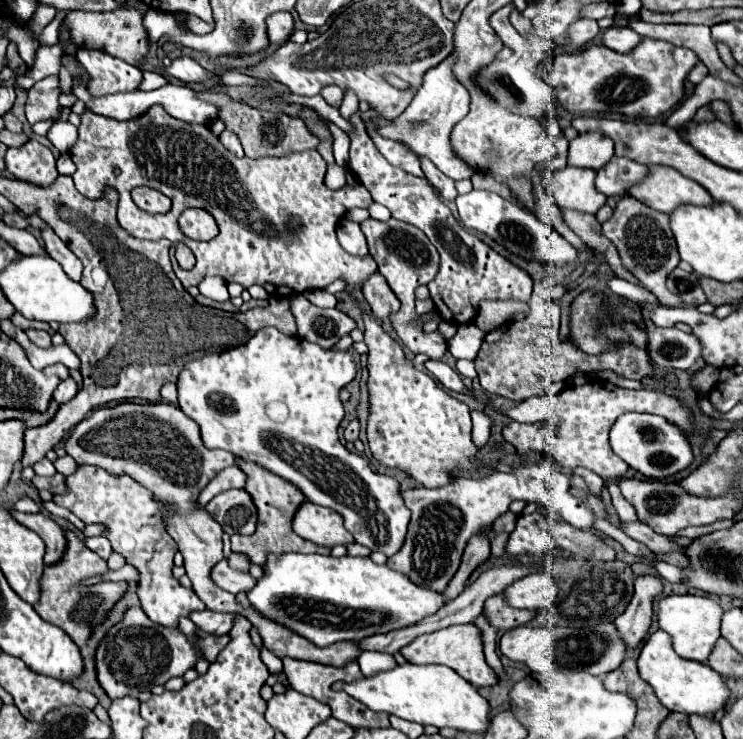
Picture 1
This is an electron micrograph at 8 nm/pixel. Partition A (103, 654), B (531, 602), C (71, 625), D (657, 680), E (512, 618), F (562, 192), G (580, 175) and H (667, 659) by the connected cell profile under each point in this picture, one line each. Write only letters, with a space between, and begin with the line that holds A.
A
B
C
D H
E
F G

